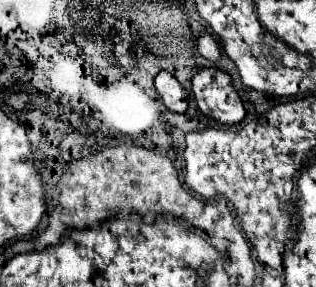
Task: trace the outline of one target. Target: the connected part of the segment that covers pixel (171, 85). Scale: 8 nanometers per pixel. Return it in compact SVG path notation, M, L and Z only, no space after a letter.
M160 72L154 80L154 88L156 88L156 94L160 96L162 104L172 110L172 112L178 112L178 114L184 114L186 108L188 108L188 102L186 102L186 94L180 86L180 82L170 74L170 72Z

